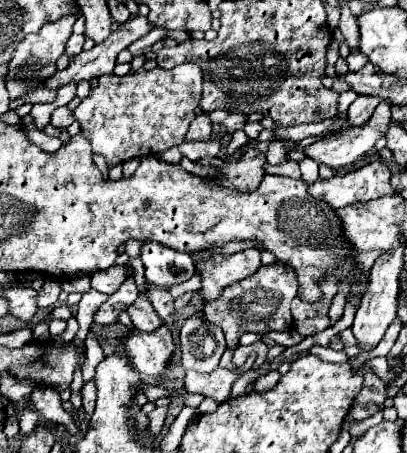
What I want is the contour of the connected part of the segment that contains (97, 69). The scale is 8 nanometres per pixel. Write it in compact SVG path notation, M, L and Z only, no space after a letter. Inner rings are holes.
M136 16L136 18L128 20L116 32L112 32L104 42L70 58L70 64L66 70L58 70L56 74L52 74L52 78L48 78L48 82L42 82L38 88L58 90L60 86L64 86L68 82L82 82L82 80L98 78L102 74L110 74L114 70L116 56L124 48L128 48L134 40L148 34L150 28L152 26L144 16Z

